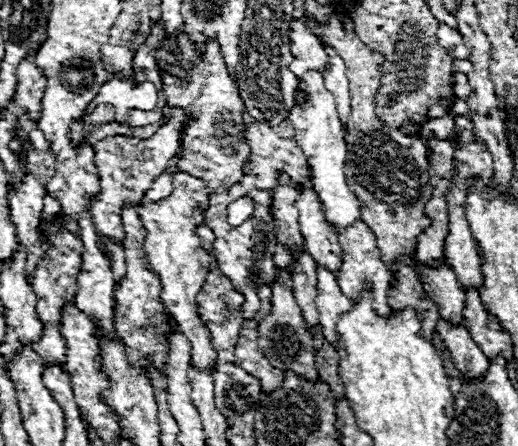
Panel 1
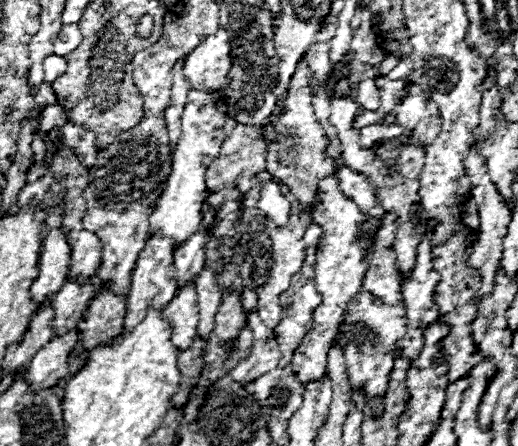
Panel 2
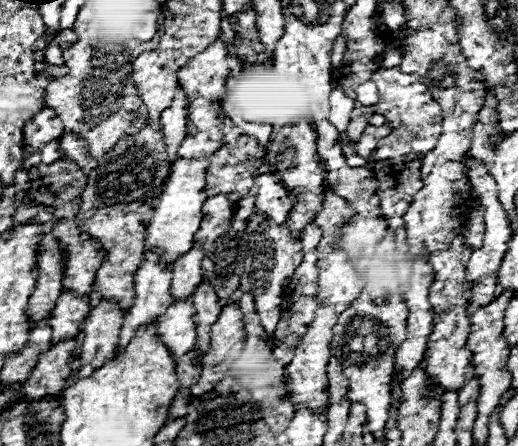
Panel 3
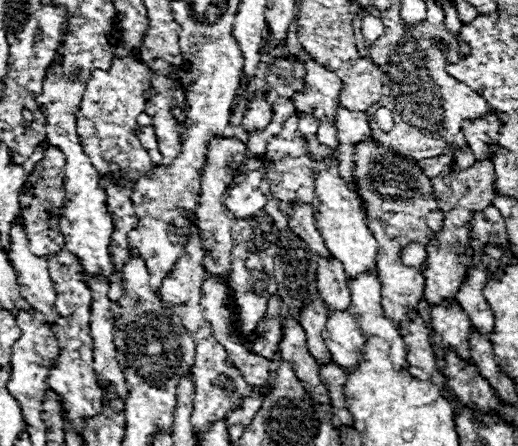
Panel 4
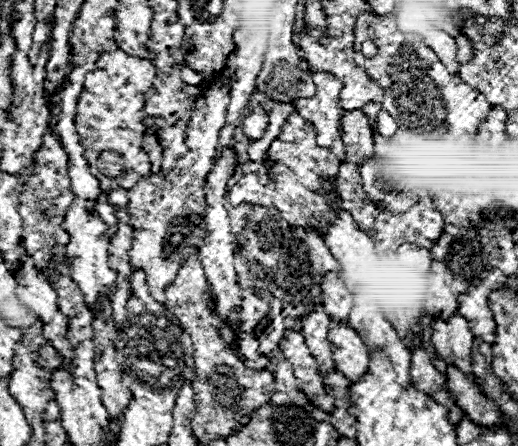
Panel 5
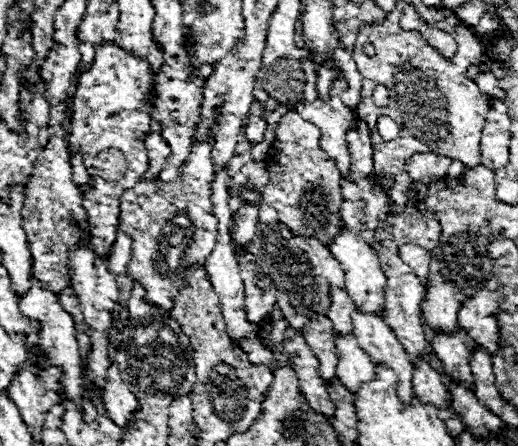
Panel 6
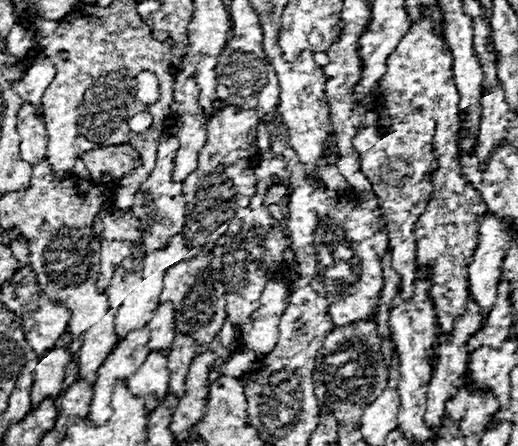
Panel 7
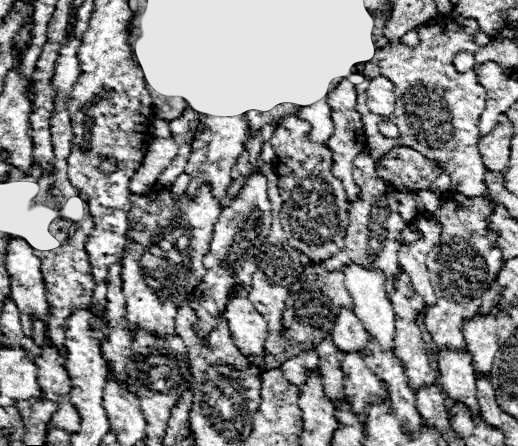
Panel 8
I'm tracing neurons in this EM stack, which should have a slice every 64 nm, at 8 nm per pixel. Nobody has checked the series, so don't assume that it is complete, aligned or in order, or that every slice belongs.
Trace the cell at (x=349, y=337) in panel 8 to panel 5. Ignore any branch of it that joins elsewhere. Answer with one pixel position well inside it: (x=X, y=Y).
(x=337, y=301)

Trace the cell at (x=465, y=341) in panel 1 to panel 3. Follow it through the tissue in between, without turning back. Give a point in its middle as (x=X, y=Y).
(x=51, y=369)

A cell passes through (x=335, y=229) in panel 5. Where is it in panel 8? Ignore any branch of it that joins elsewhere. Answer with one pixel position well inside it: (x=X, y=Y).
(x=367, y=284)

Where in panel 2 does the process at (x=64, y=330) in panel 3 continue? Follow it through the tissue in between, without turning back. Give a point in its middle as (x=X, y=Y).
(x=68, y=304)

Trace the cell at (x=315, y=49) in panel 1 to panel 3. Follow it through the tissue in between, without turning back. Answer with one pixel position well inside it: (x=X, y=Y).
(x=205, y=76)

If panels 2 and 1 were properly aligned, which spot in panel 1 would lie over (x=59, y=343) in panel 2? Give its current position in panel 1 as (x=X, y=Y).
(x=458, y=343)

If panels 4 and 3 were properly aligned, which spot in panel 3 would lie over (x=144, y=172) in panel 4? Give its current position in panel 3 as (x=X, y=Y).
(x=373, y=172)

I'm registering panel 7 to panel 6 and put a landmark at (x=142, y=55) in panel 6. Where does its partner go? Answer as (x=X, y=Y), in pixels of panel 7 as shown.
(x=386, y=49)

